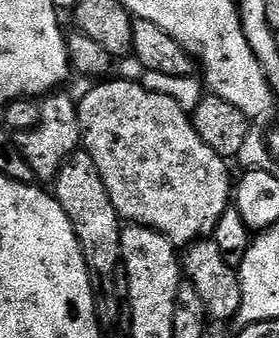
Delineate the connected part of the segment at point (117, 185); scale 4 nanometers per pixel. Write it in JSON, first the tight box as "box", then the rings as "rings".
{"box":[79,79,234,247],"rings":[[[104,79],[96,85],[83,98],[79,98],[80,107],[80,126],[82,127],[83,152],[94,159],[94,164],[98,166],[98,172],[102,174],[102,183],[106,183],[106,192],[110,195],[110,203],[114,203],[114,211],[120,216],[121,222],[141,225],[147,229],[158,231],[166,235],[173,245],[177,247],[187,247],[196,241],[203,241],[211,238],[215,229],[218,227],[219,220],[228,208],[234,197],[234,177],[228,174],[229,162],[225,158],[219,157],[206,143],[202,143],[202,135],[192,125],[192,119],[189,110],[184,110],[174,98],[168,93],[155,93],[152,89],[147,89],[144,85],[139,85],[136,81],[112,81],[113,79]]]}

